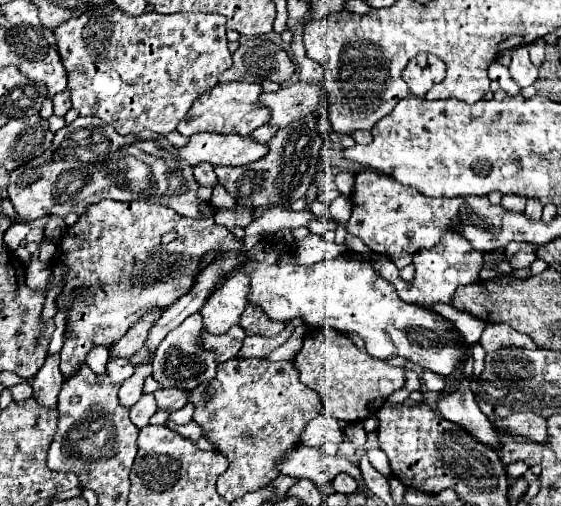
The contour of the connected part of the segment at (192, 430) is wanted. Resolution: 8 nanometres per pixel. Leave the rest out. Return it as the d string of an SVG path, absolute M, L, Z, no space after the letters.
M191 421L191 423L187 423L187 425L183 425L183 427L179 427L179 425L175 425L175 423L167 423L167 427L171 427L171 429L175 429L175 431L179 431L183 437L187 437L187 439L191 439L191 441L195 441L195 439L199 439L201 435L203 435L203 431L199 429L199 425L195 423L195 421Z

